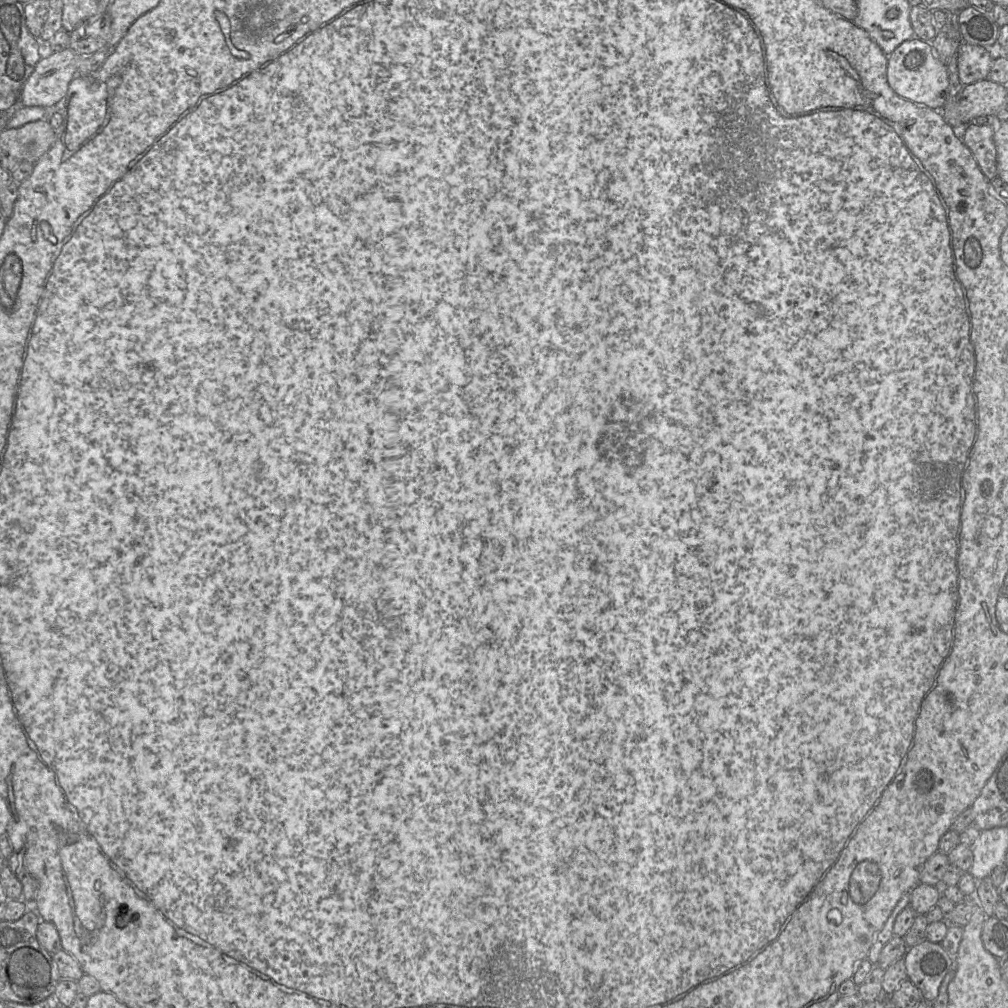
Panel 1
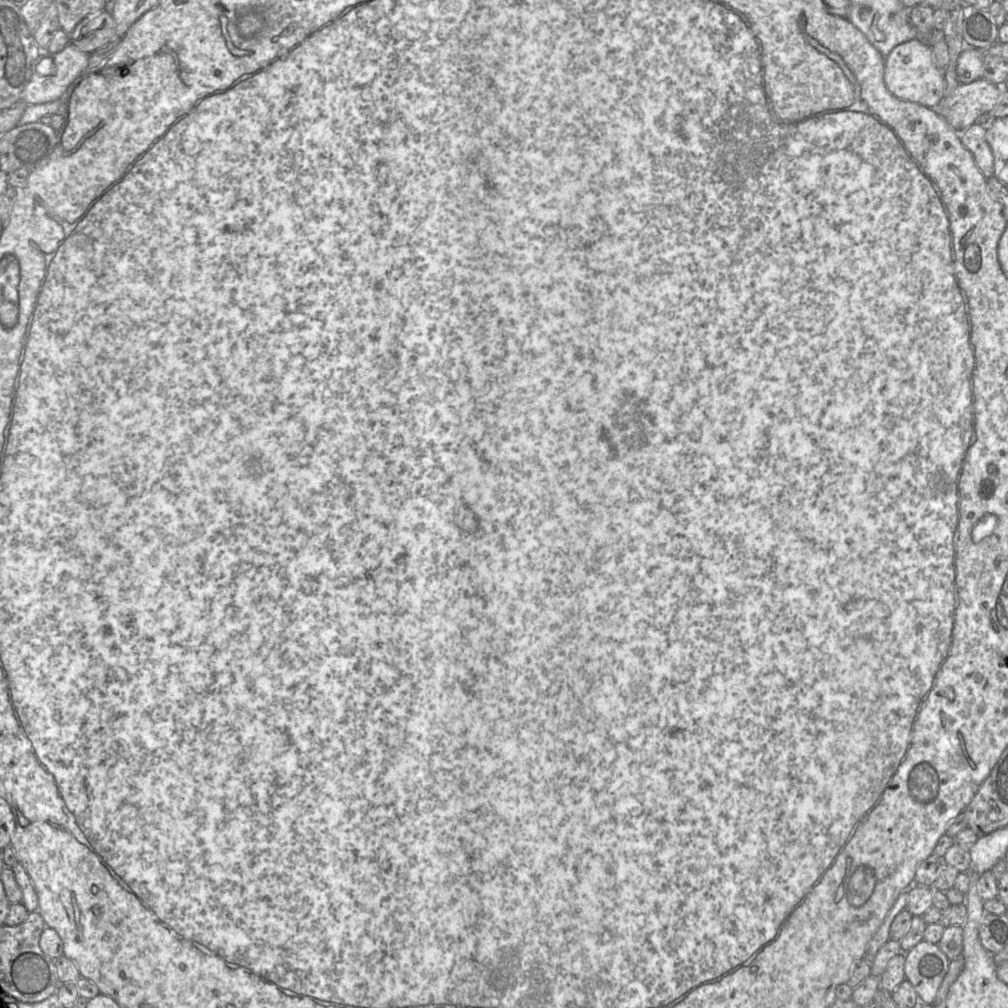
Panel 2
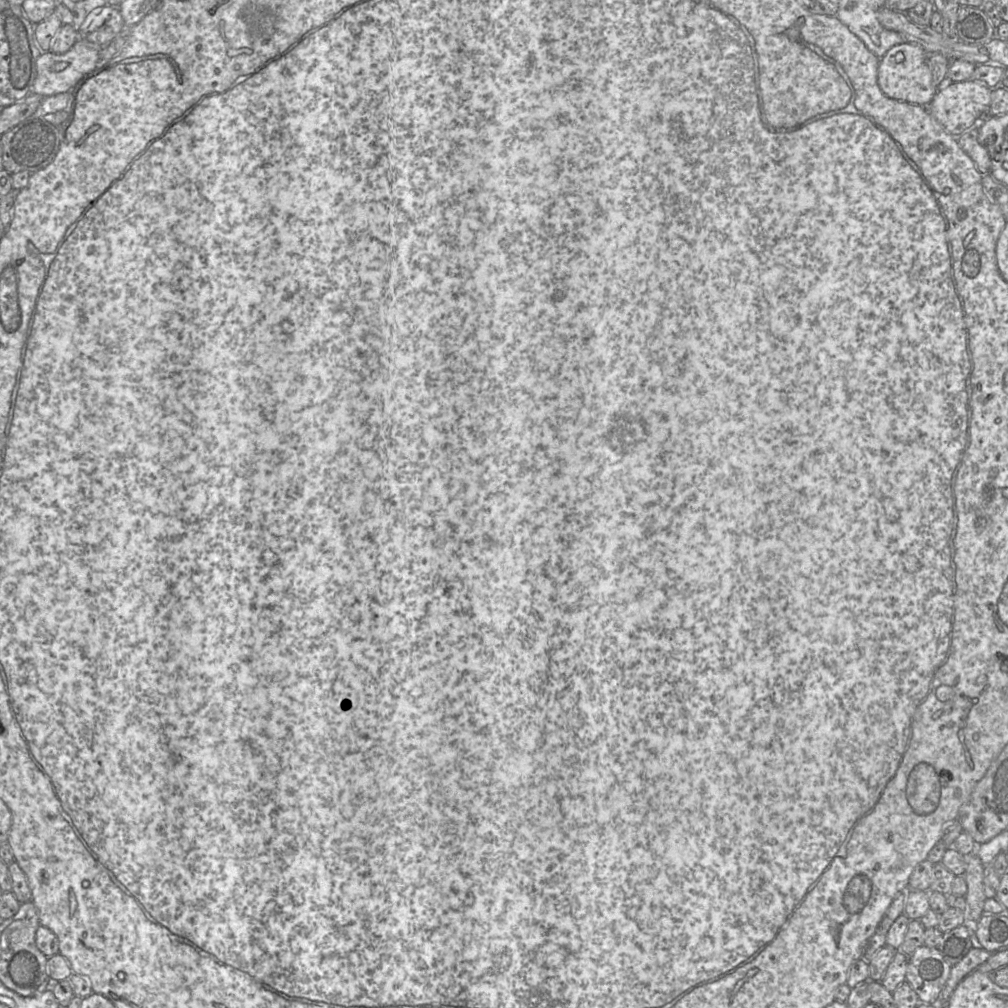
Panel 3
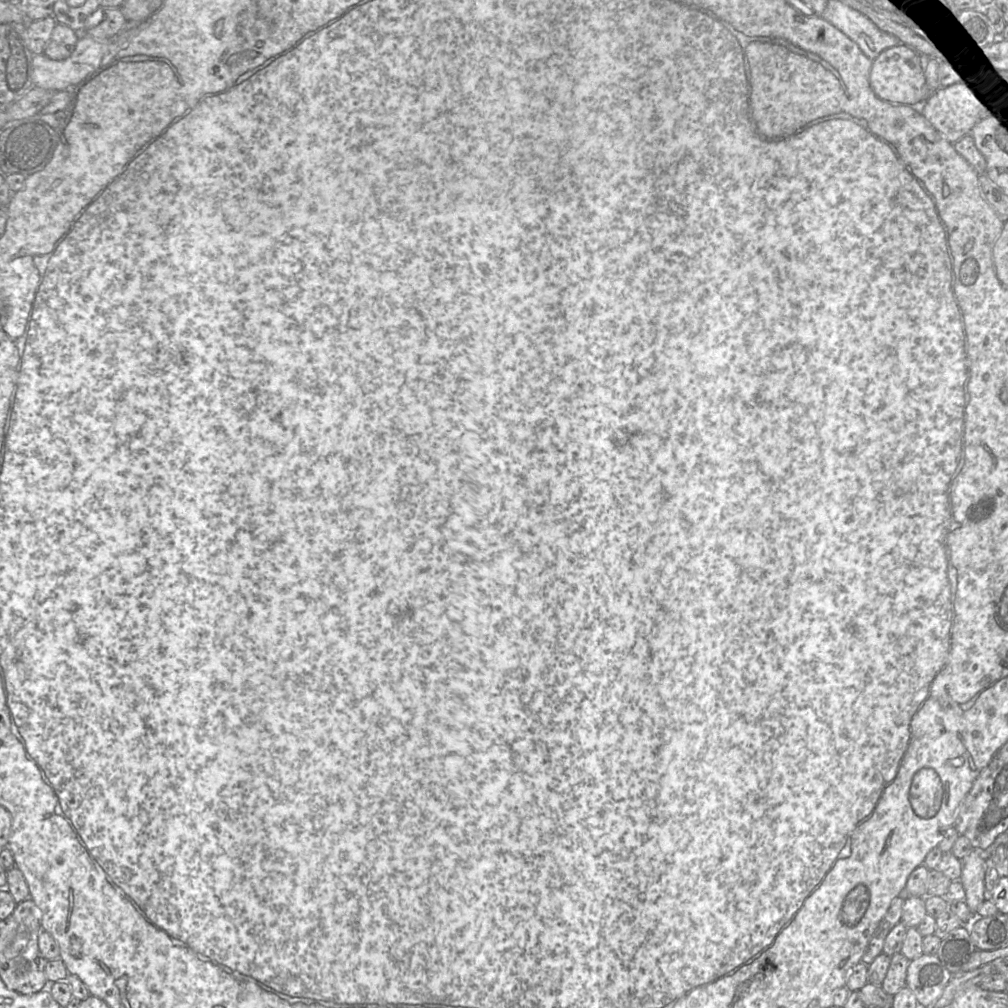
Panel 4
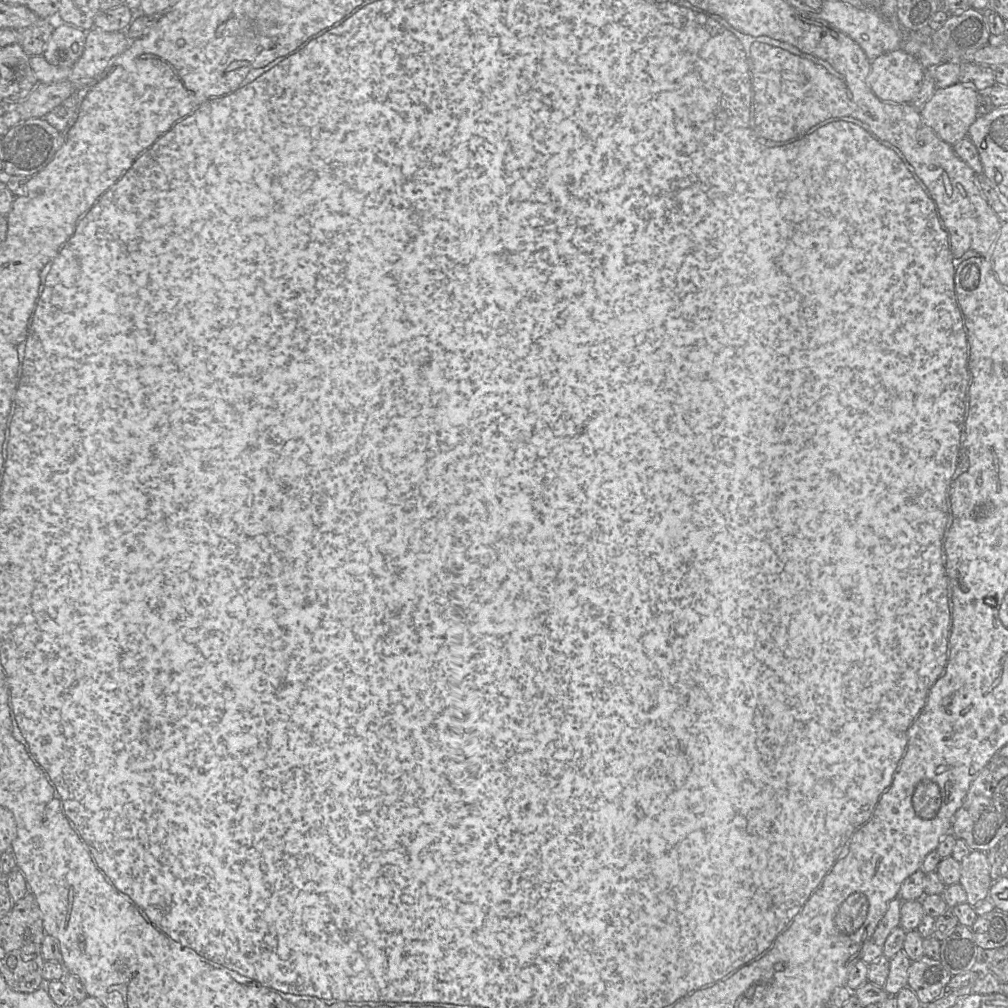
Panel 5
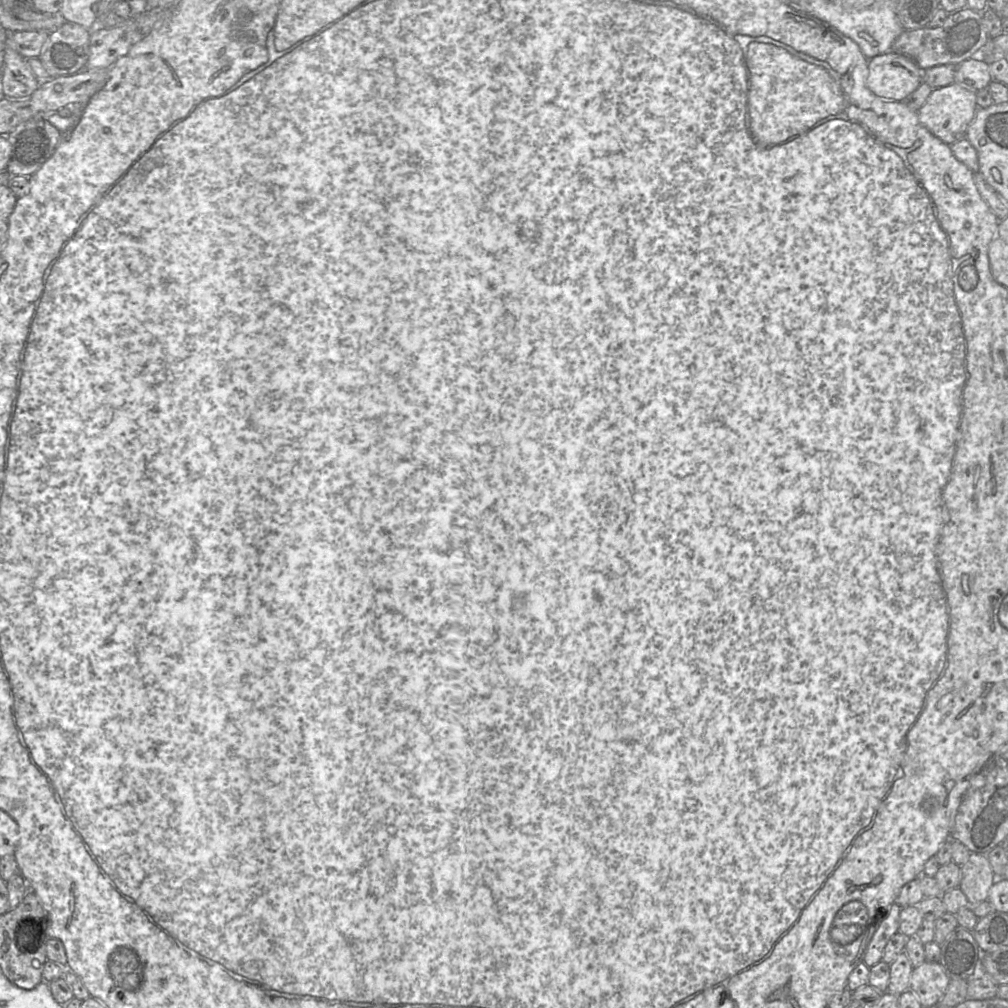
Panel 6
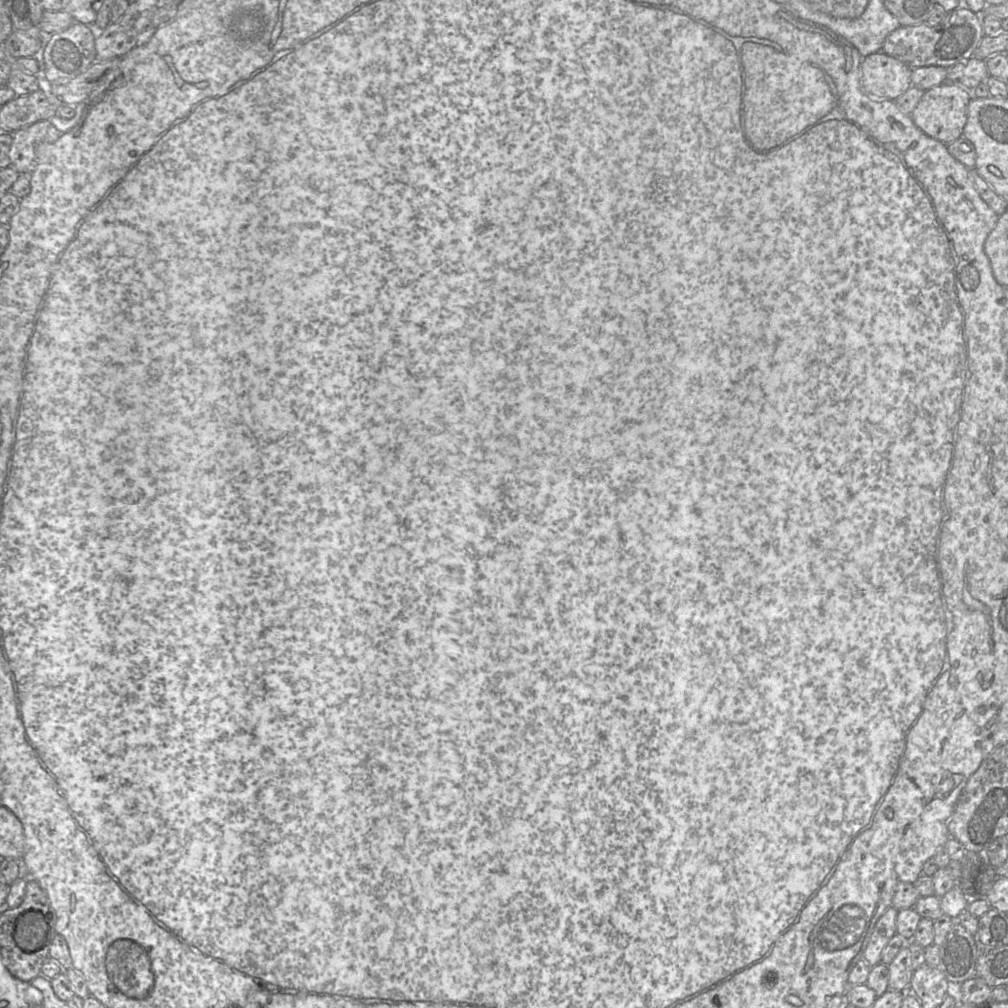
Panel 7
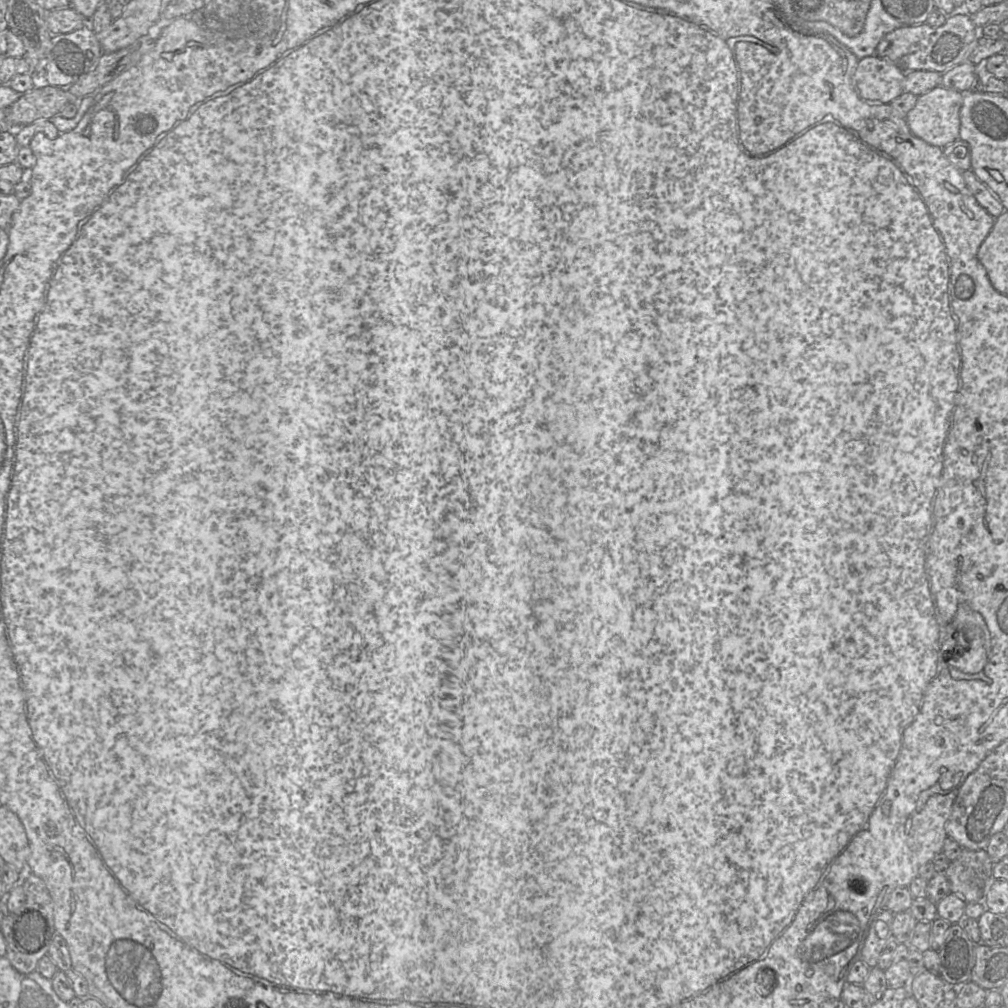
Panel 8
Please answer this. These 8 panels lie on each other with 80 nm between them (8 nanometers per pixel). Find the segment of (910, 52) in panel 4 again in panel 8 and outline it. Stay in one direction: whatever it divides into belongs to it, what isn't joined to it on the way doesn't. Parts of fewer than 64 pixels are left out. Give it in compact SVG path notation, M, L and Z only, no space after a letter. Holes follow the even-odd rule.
M874 54L858 61L854 85L863 100L890 104L904 92L905 74L893 63Z

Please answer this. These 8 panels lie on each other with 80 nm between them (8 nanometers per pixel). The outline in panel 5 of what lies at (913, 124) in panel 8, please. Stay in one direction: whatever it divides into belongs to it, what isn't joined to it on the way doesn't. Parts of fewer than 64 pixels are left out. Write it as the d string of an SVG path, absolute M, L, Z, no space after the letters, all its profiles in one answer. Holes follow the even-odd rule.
M957 82L937 88L920 108L920 114L927 126L953 146L968 136L968 130L978 116L978 101L978 91Z

